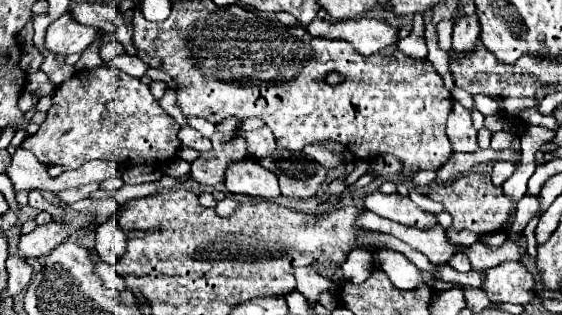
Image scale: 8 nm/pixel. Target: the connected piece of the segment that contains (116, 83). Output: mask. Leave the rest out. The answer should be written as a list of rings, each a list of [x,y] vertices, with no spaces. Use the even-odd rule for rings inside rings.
[[[100,65],[88,71],[78,71],[68,81],[56,87],[54,103],[48,109],[46,121],[40,125],[38,133],[26,137],[22,147],[30,149],[46,167],[62,165],[64,169],[78,169],[82,163],[92,159],[114,159],[118,163],[122,161],[162,163],[178,153],[180,149],[178,131],[180,125],[158,105],[148,85],[144,85],[136,77],[126,75],[120,69]]]

